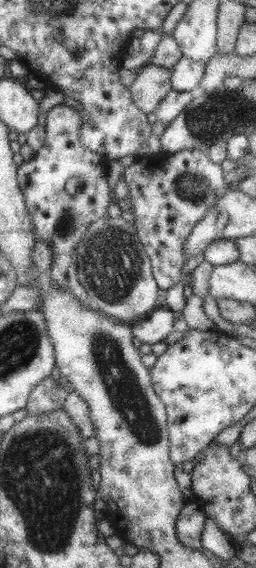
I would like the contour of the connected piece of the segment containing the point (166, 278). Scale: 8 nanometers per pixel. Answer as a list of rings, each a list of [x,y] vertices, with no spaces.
[[[183,149],[173,154],[159,152],[149,156],[135,157],[129,167],[125,167],[124,182],[129,188],[128,198],[134,215],[136,232],[143,249],[149,257],[152,277],[160,290],[165,290],[180,282],[181,268],[185,265],[184,245],[195,224],[215,206],[219,195],[235,184],[227,183],[219,163],[209,161],[206,151]]]

